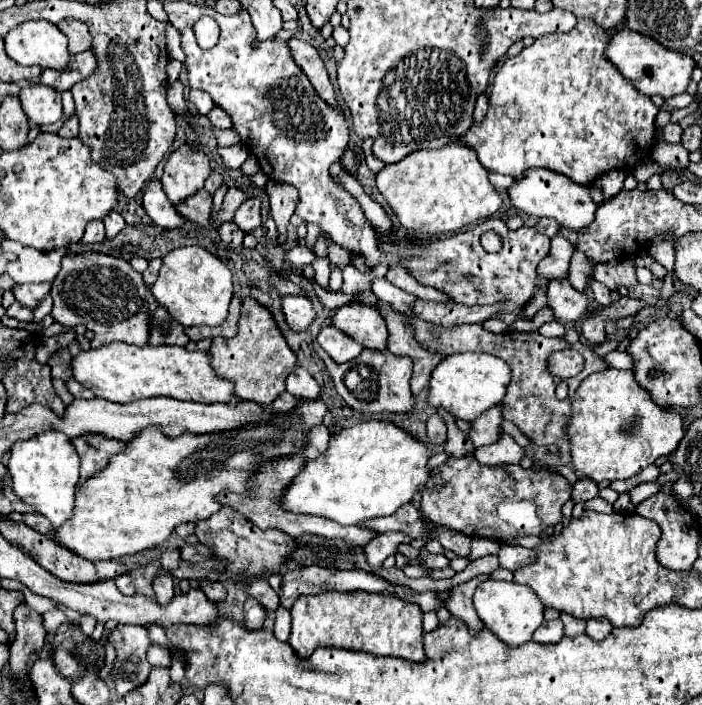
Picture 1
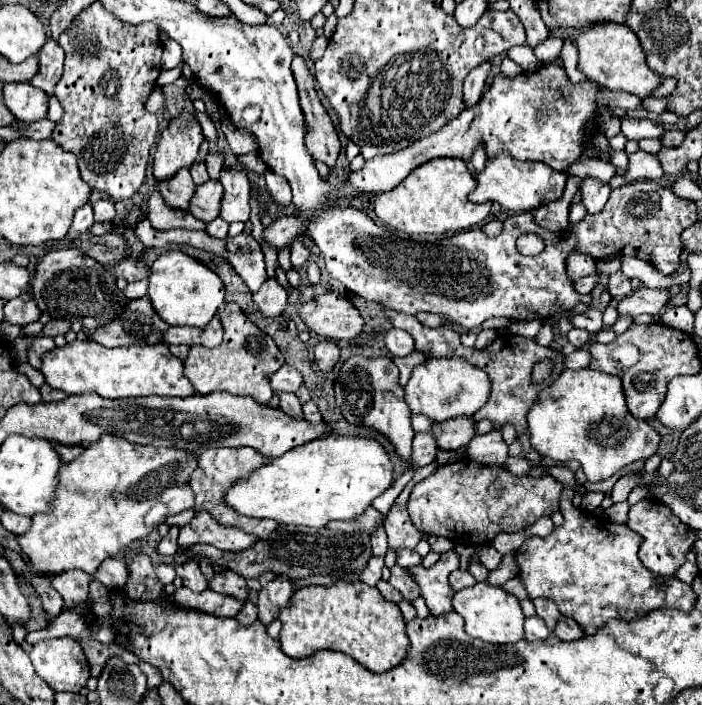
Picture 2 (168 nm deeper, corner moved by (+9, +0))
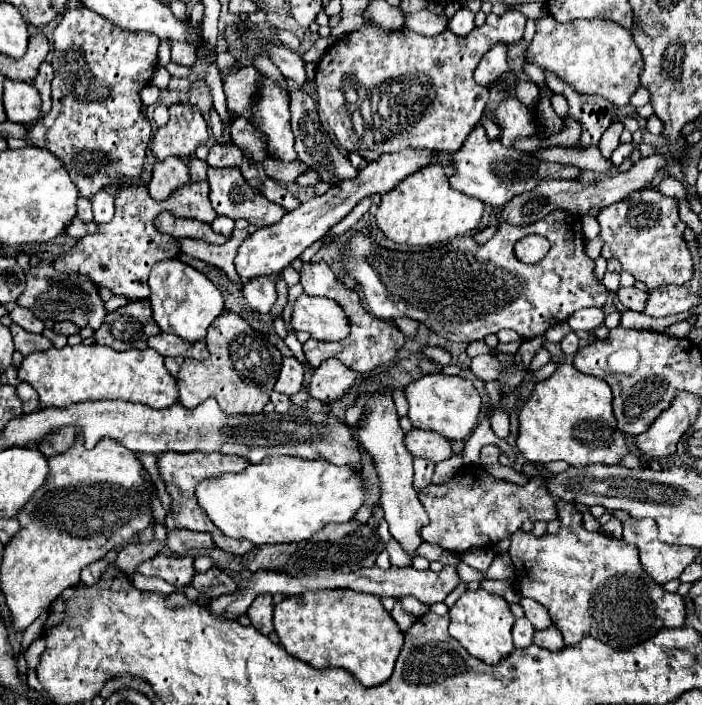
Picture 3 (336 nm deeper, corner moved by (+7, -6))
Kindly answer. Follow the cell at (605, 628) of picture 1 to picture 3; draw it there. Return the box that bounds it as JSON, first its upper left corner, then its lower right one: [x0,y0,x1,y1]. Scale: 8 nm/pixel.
[534,625,566,651]

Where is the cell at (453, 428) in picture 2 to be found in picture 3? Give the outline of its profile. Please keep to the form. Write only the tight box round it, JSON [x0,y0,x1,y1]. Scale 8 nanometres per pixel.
[406,429,452,463]

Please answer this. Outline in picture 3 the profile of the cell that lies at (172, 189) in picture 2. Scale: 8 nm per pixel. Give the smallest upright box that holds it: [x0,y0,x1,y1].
[148,159,190,201]

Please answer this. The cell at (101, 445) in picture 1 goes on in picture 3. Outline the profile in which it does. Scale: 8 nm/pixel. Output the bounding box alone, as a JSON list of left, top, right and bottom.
[38,427,76,457]

